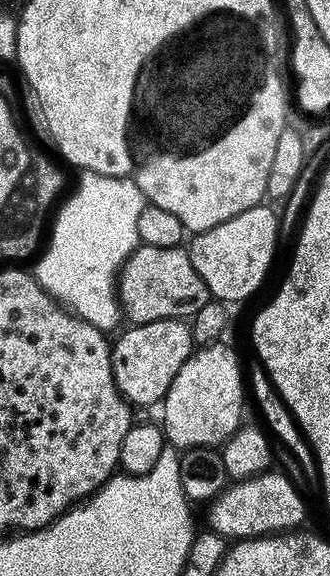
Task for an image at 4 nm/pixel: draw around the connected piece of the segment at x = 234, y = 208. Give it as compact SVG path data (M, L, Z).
M255 109L253 116L239 122L239 126L235 126L219 146L207 150L207 154L183 162L166 156L160 162L149 160L151 166L143 168L143 173L133 180L150 205L173 212L173 216L181 220L184 231L200 234L264 201L273 151L284 129L281 111Z

